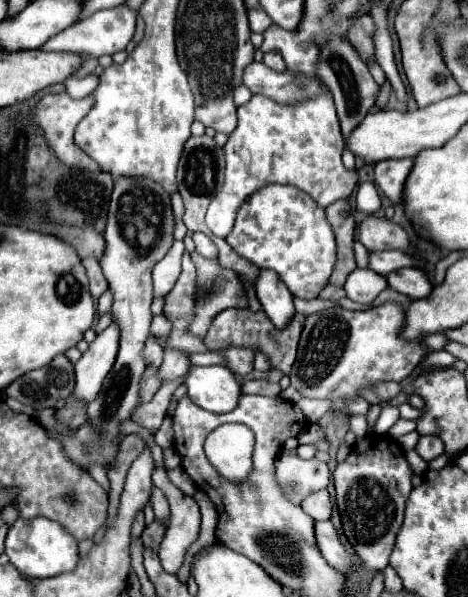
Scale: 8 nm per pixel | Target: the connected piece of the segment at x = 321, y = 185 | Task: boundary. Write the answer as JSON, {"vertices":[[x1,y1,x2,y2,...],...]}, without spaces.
{"vertices":[[323,91,317,97,299,101,295,105,283,105,283,103,275,103,275,101,263,95,253,95,249,103,245,103,237,109,237,115,239,115,237,129,229,135,229,141,223,147,225,161,227,161,227,165,225,165,225,185,211,199,209,209,207,209,207,227,211,229,213,235,227,237,233,229,239,207,253,193,257,193,259,189,273,185,273,183,293,185,293,187,305,191,307,195,311,195,315,199,315,203,319,207,327,207,331,203,339,201,339,199,347,199,351,195,351,191,355,189,357,171,347,171,343,167,341,153,343,153,343,147,345,147,345,141,341,137,339,119,337,119,333,97,331,97,329,91]]}

